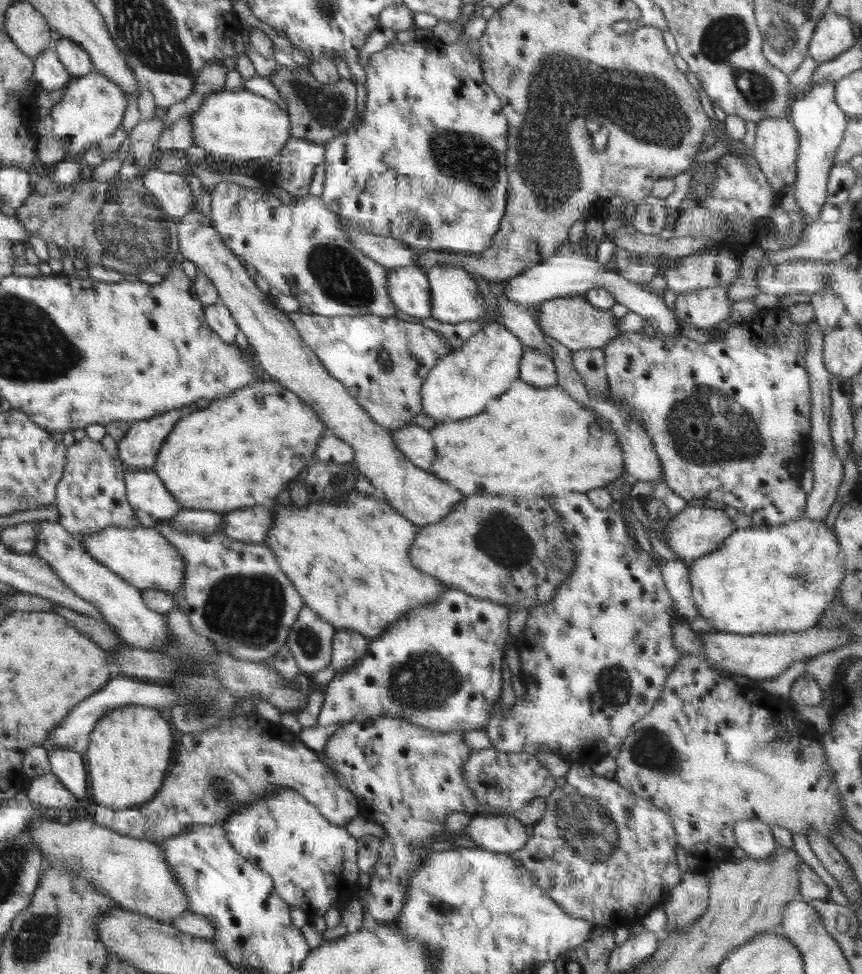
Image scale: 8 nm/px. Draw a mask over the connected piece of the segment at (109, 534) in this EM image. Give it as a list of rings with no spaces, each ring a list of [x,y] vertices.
[[[141,524],[136,528],[109,526],[104,530],[83,536],[81,545],[95,558],[121,575],[126,582],[133,583],[141,591],[164,590],[177,594],[186,577],[187,562],[177,548],[156,528]]]

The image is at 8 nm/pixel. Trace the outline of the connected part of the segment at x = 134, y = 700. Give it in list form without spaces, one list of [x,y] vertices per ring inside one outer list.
[[[116,676],[104,688],[97,690],[92,697],[78,704],[78,710],[72,710],[69,717],[62,721],[62,724],[56,730],[50,732],[50,738],[43,741],[39,746],[48,751],[54,749],[54,747],[64,747],[64,749],[85,753],[98,722],[113,713],[114,710],[118,710],[122,706],[146,706],[146,708],[152,708],[152,710],[168,712],[172,706],[176,706],[176,703],[180,703],[180,697],[177,696],[177,692],[173,688],[161,686],[157,681],[146,682]]]

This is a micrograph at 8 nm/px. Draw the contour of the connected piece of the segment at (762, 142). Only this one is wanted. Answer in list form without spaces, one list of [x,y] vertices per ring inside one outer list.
[[[763,118],[757,122],[752,155],[758,161],[761,171],[774,192],[780,192],[788,185],[794,186],[797,175],[796,161],[798,149],[799,136],[788,118]]]

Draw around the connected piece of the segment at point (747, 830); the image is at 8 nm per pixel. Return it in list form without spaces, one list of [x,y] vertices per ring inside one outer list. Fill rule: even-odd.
[[[742,819],[733,828],[738,855],[765,859],[778,846],[771,828],[760,819]]]

